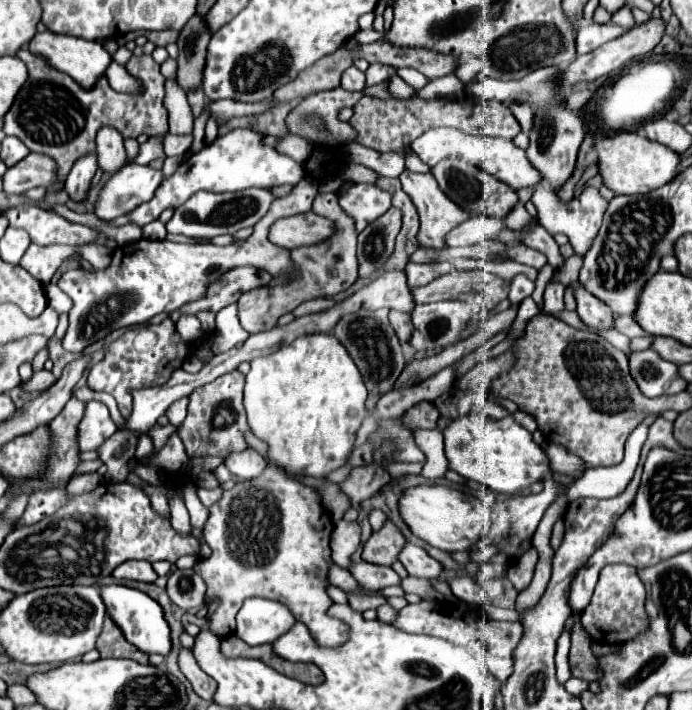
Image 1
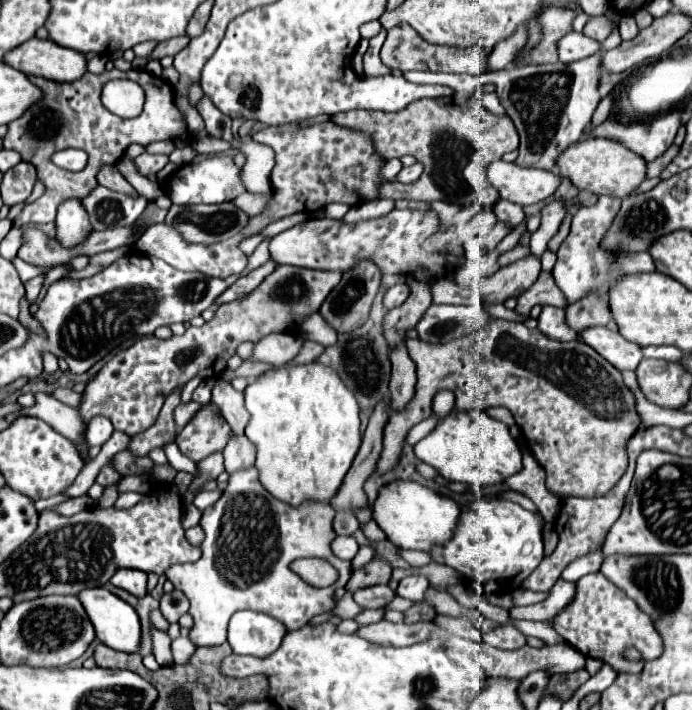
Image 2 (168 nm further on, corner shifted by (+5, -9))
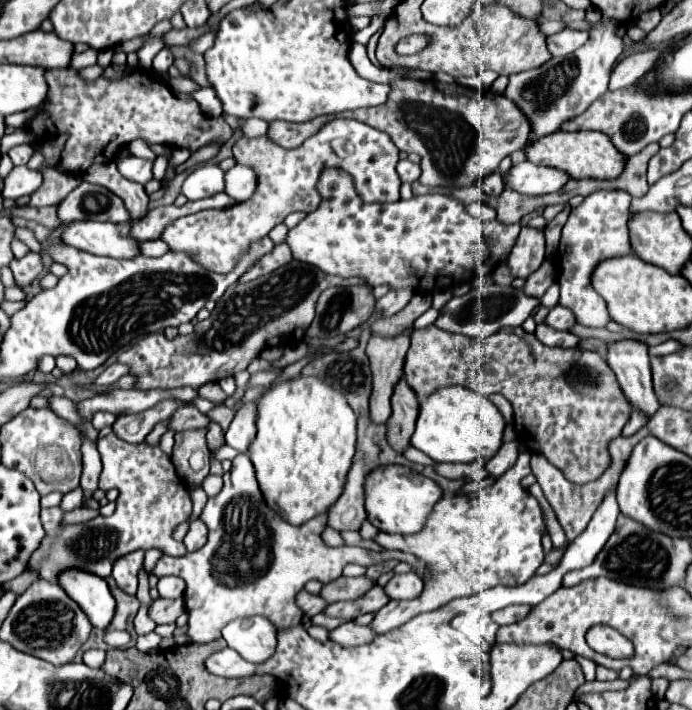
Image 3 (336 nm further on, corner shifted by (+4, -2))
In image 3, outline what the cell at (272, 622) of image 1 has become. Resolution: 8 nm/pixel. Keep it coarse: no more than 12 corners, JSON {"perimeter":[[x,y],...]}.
{"perimeter":[[262,615],[222,629],[228,647],[252,663],[274,655],[276,627]]}

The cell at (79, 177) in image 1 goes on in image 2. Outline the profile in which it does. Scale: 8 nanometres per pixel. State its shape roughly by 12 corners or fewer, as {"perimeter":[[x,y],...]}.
{"perimeter":[[81,200],[57,210],[57,242],[75,248],[91,234]]}

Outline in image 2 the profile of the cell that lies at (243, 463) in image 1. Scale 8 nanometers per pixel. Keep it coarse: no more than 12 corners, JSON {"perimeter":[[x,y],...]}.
{"perimeter":[[233,434],[225,450],[225,470],[233,474],[255,464],[255,446]]}

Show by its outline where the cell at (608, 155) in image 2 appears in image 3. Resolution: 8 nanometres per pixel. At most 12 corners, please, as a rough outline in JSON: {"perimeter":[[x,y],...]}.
{"perimeter":[[556,131],[526,147],[572,179],[616,179],[626,165],[600,131]]}

